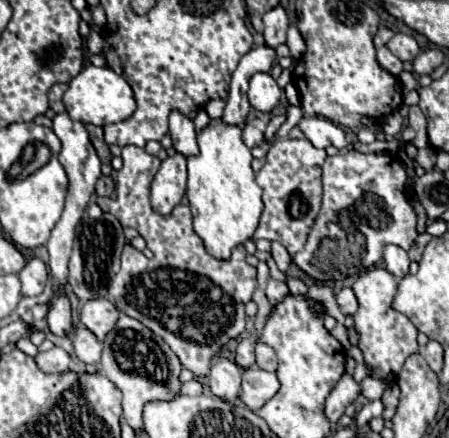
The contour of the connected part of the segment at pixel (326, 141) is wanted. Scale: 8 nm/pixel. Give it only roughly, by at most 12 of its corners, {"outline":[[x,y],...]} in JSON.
{"outline":[[304,116],[298,126],[316,148],[346,148],[328,118]]}

